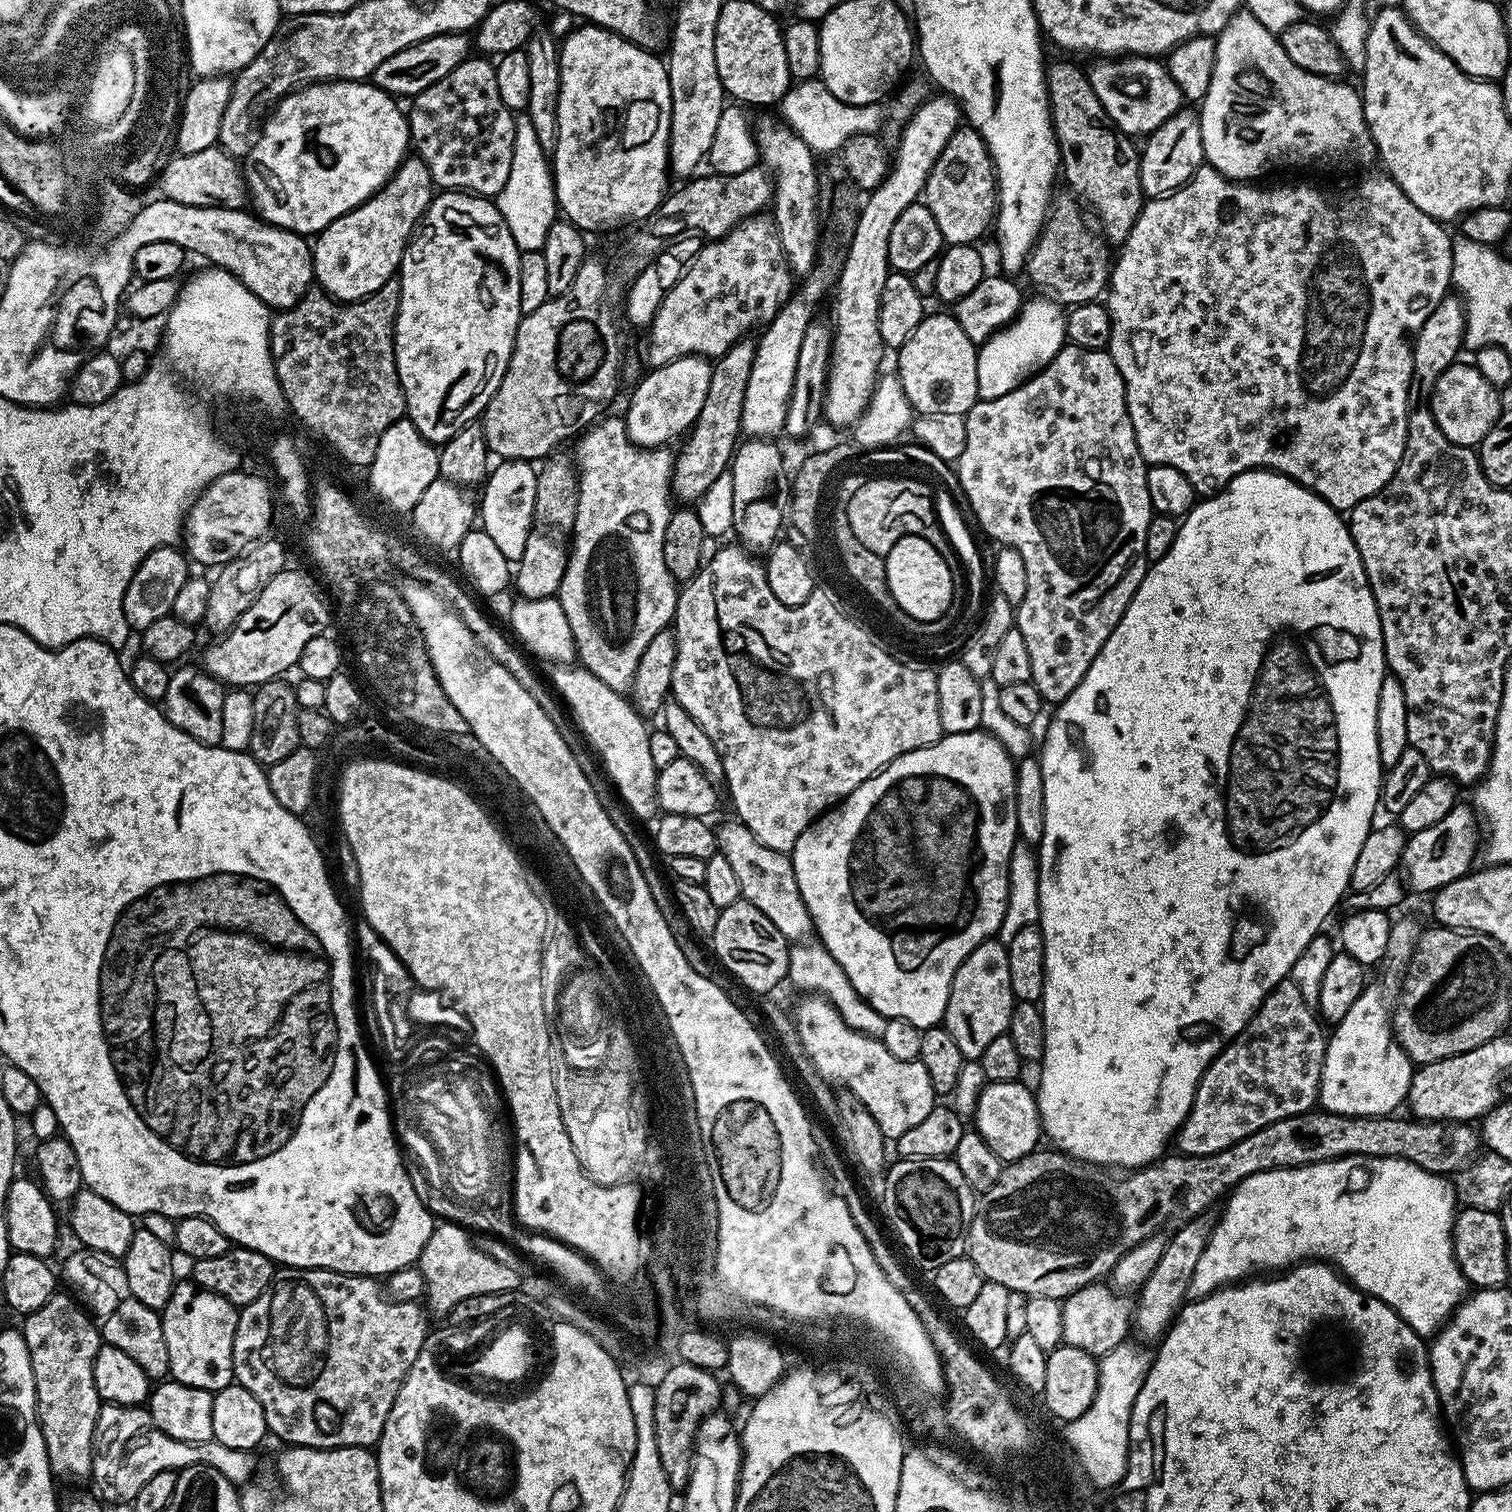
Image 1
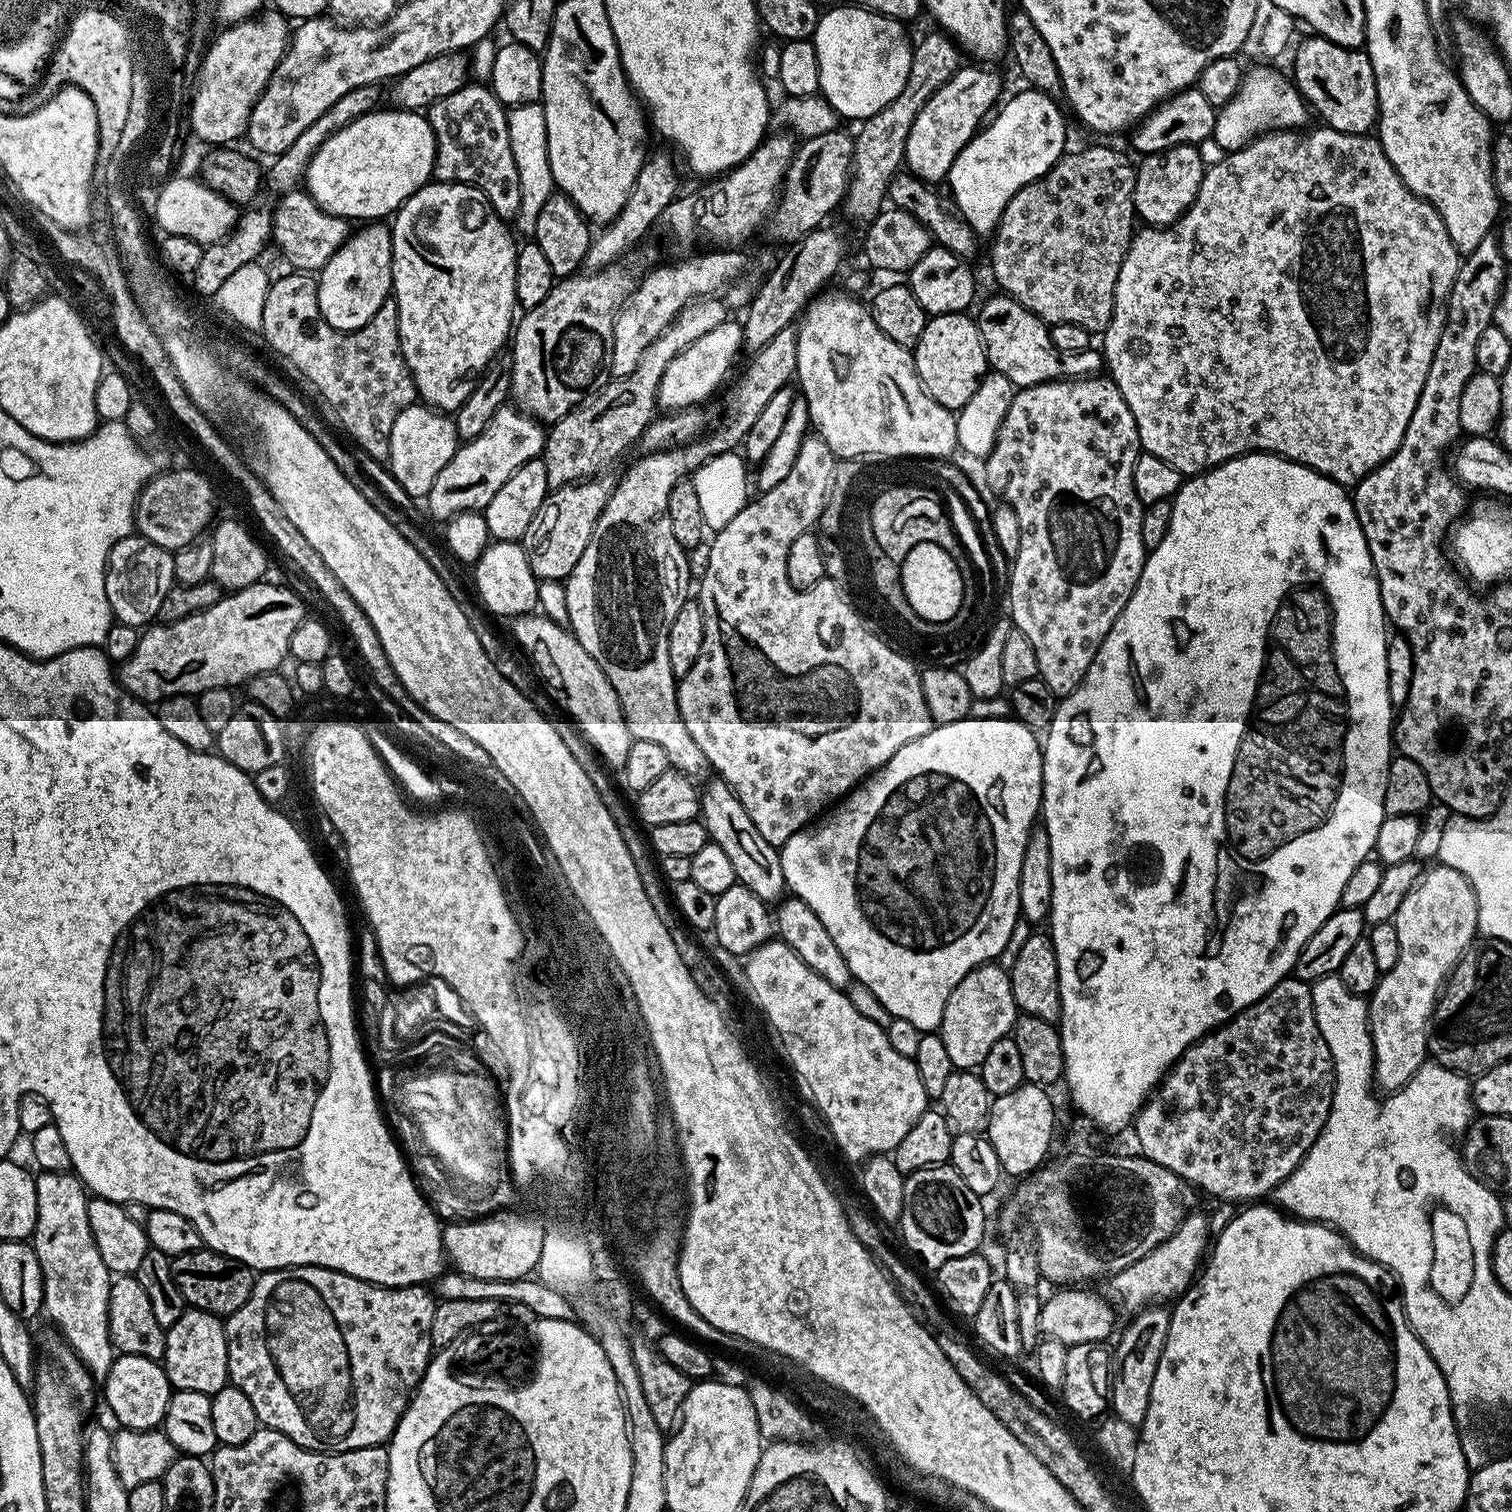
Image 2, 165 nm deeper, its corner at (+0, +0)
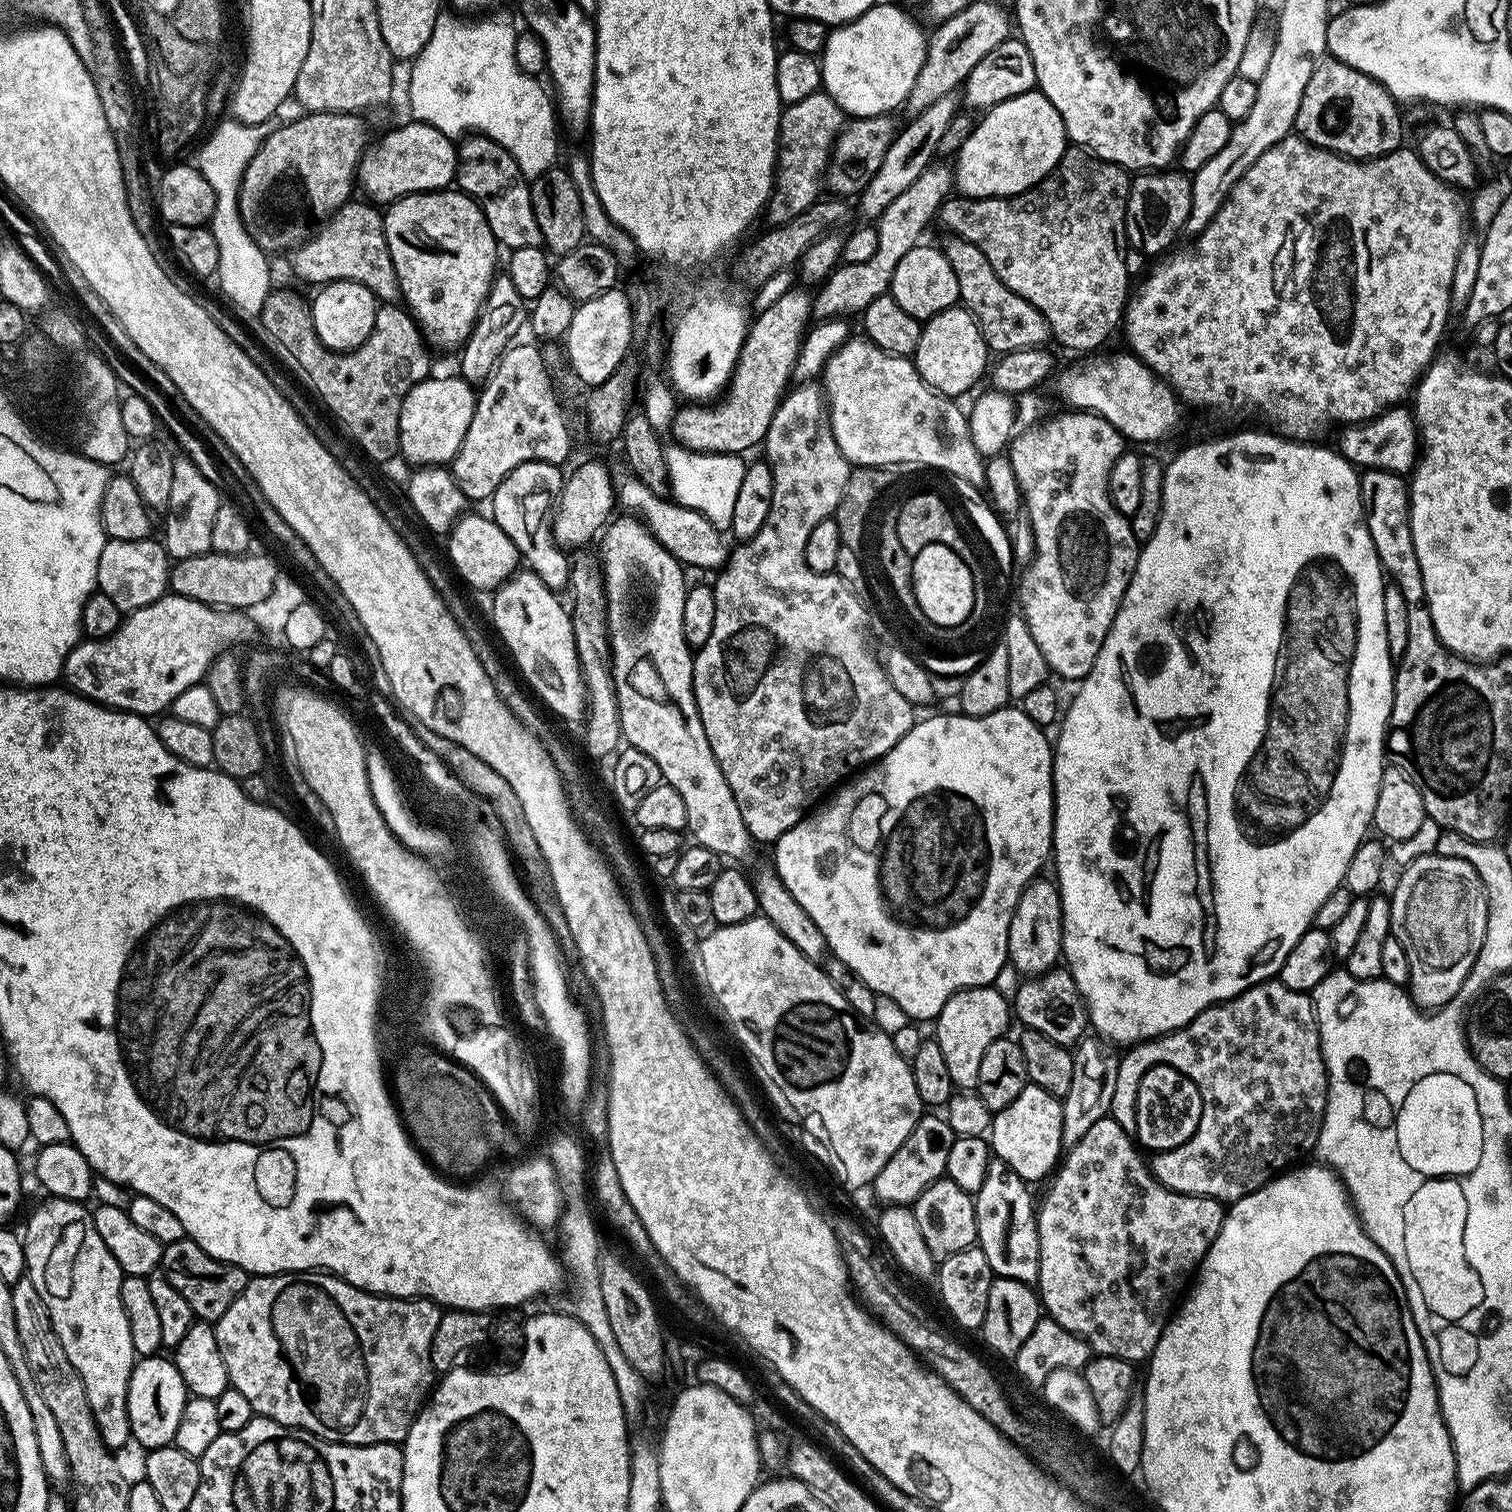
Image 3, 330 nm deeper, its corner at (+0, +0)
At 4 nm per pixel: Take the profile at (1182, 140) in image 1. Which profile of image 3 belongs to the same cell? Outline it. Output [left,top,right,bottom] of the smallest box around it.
[1126,170,1192,257]

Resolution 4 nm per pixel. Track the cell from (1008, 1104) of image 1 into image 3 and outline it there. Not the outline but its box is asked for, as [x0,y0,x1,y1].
[990,1083,1064,1182]

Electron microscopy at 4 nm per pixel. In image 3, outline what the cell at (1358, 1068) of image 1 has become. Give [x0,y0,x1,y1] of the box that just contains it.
[1390,856,1488,1010]

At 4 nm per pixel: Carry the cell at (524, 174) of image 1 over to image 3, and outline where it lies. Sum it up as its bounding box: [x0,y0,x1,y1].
[408,11,558,178]

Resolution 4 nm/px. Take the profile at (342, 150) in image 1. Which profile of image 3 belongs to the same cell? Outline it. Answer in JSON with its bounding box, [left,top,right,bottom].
[359,123,457,206]

